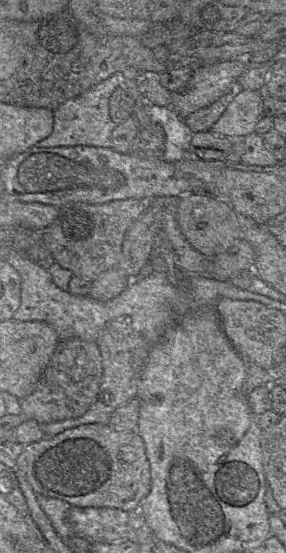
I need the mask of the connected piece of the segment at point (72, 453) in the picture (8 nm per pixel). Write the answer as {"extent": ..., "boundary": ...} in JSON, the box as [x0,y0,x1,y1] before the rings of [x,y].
{"extent":[16,422,151,511],"boundary":[[[108,422],[106,424],[94,423],[70,428],[53,437],[44,437],[35,443],[26,445],[22,448],[21,452],[17,456],[16,463],[19,470],[23,473],[24,477],[29,482],[36,494],[63,500],[69,503],[71,506],[81,508],[116,508],[124,511],[132,511],[139,508],[140,502],[149,494],[151,490],[150,464],[146,455],[145,443],[142,437],[137,431],[125,432],[115,430],[108,424]]]}

